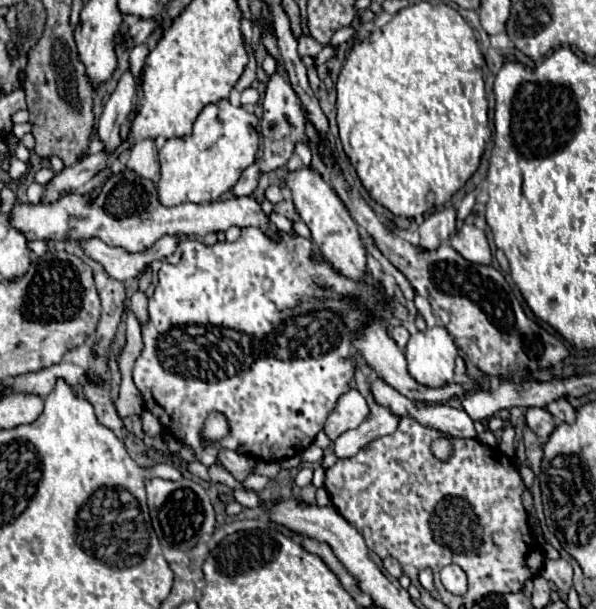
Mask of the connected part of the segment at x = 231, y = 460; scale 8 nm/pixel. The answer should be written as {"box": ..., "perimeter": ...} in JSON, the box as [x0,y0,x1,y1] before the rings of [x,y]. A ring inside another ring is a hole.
{"box":[219,450,255,482],"perimeter":[[[223,450],[223,454],[219,454],[219,460],[233,474],[233,478],[239,480],[239,482],[243,482],[255,470],[255,460],[253,458],[241,456],[241,454],[233,452],[233,450]]]}

